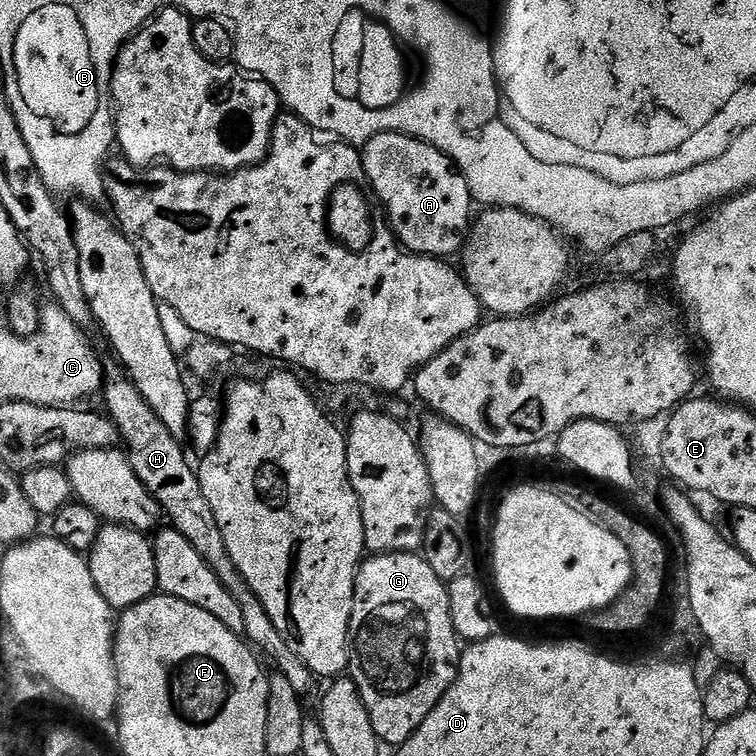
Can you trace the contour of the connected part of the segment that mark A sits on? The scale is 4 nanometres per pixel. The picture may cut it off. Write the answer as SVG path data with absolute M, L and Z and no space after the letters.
M383 132L370 138L363 145L364 175L367 183L372 183L375 199L382 205L388 223L392 225L392 233L401 245L409 252L417 252L419 256L434 256L437 258L452 258L461 251L468 239L470 221L473 219L472 203L474 197L468 181L456 169L452 159L442 150L430 146L425 140L420 140L415 134L407 132Z

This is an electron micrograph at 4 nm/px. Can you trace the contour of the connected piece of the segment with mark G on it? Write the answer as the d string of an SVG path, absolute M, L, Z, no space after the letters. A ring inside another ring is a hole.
M416 552L372 554L356 571L354 610L348 631L348 672L358 686L362 702L370 714L374 734L385 745L399 746L413 736L430 718L430 710L450 690L460 669L461 641L450 616L448 584L440 580Z

